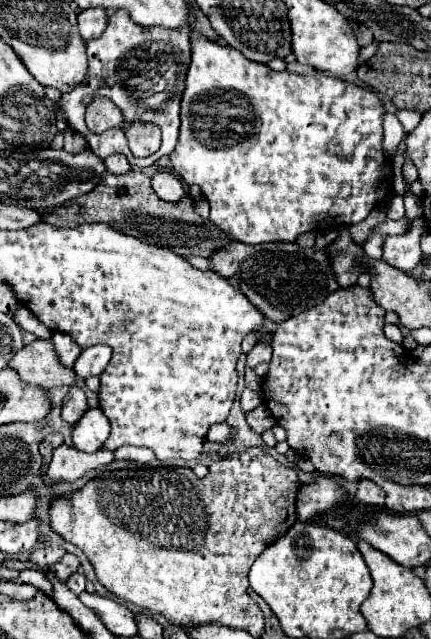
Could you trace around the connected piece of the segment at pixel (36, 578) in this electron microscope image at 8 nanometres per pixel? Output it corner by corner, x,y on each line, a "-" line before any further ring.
25,568
25,570
21,570
19,572
19,576
17,576
17,580
19,582
25,582
25,584
33,584
33,586
37,586
41,592
45,592
47,596
51,596
51,582
45,578
45,574
41,574
41,572
37,572
37,570
29,570
29,568

